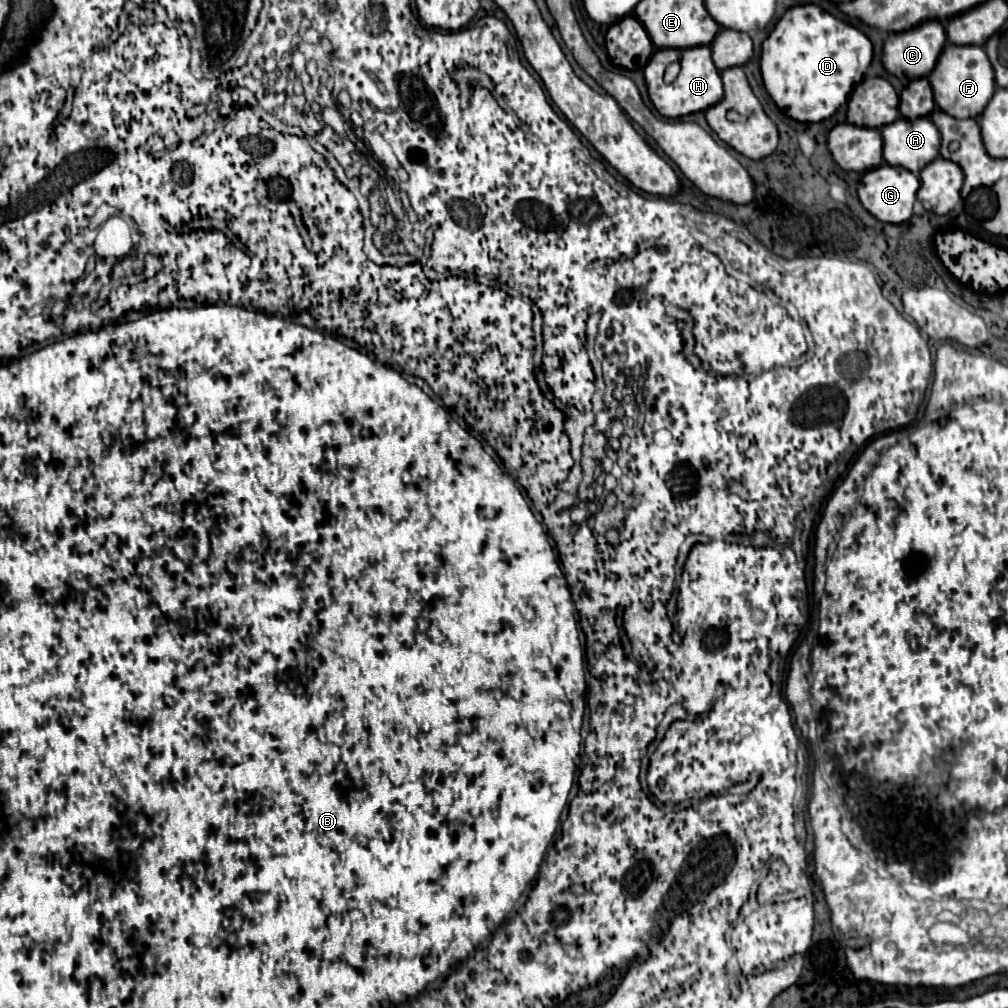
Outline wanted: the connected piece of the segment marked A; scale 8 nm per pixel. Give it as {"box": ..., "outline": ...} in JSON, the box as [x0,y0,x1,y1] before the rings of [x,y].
{"box":[882,117,940,175],"outline":[[[928,117],[896,119],[882,129],[884,161],[916,175],[940,155],[940,133]]]}

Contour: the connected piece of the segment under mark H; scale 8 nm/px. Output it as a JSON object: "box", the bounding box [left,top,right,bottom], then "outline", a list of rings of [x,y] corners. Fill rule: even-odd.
{"box":[644,45,724,117],"outline":[[[706,45],[696,47],[696,49],[658,49],[658,51],[654,51],[644,75],[646,75],[650,99],[652,99],[654,107],[658,109],[658,113],[664,117],[684,117],[684,115],[690,115],[696,111],[706,111],[708,107],[716,105],[724,97],[720,69],[716,69],[716,65],[712,61],[712,51]],[[672,61],[678,61],[682,65],[682,71],[674,83],[666,85],[664,69]]]}

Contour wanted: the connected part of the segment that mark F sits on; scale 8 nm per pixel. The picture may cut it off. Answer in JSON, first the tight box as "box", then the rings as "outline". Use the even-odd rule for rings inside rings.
{"box":[928,43,996,119],"outline":[[[948,43],[944,47],[944,53],[940,55],[940,61],[936,63],[936,69],[928,77],[936,105],[956,117],[956,119],[968,119],[968,117],[978,117],[984,111],[984,105],[990,101],[996,81],[994,81],[994,69],[988,61],[988,55],[982,47],[978,45],[952,45]]]}

